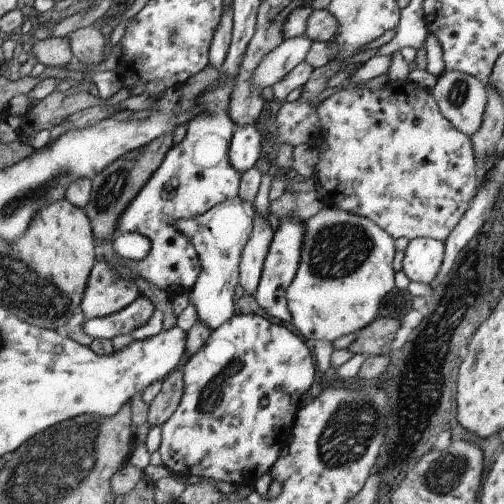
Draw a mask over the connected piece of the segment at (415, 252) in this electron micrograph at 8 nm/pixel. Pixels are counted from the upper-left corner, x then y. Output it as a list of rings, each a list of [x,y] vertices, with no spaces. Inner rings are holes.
[[[427,237],[414,238],[408,240],[402,256],[402,271],[408,280],[428,284],[440,269],[444,243]]]

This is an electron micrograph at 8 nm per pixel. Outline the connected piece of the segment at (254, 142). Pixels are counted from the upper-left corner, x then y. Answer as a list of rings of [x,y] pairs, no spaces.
[[[255,124],[235,126],[228,144],[230,165],[240,173],[249,170],[259,158],[261,140],[262,137]]]

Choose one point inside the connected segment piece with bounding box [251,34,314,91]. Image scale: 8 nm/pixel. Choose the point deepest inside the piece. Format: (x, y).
(289, 52)

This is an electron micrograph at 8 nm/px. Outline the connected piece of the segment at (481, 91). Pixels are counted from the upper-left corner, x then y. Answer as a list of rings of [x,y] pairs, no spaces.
[[[443,70],[429,94],[435,99],[443,118],[459,132],[469,137],[479,128],[487,91],[474,76]]]

